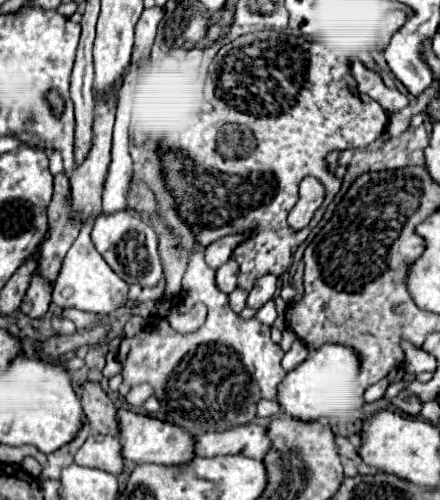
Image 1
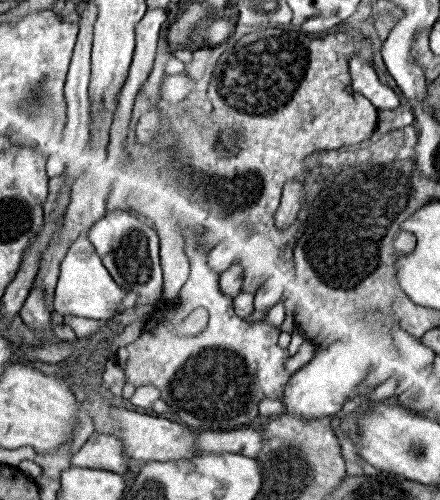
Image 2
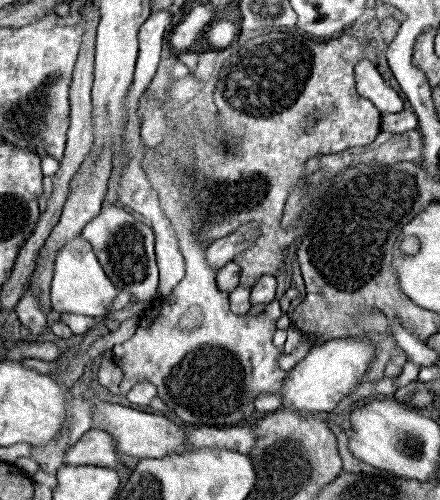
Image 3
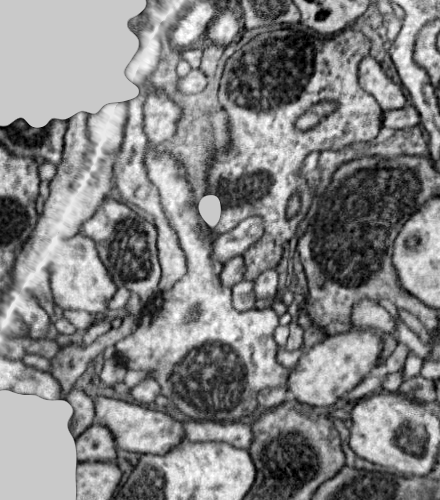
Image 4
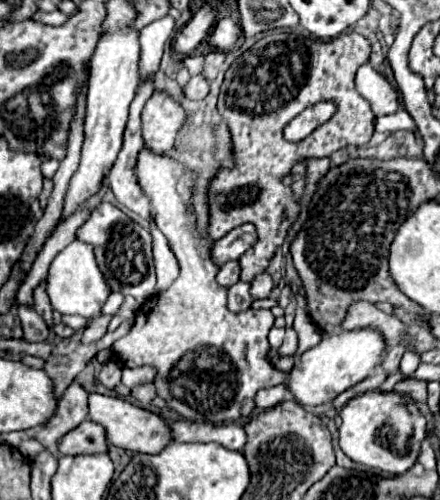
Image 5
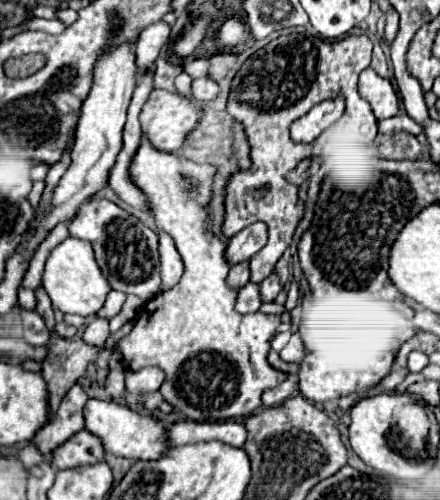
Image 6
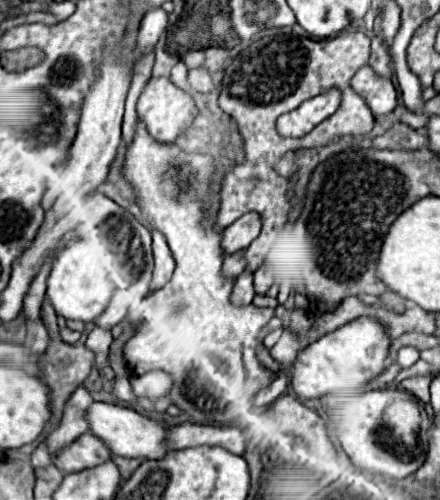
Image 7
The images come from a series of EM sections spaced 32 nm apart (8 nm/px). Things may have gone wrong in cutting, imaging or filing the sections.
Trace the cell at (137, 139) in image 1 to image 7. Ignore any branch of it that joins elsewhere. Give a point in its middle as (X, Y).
(168, 112)

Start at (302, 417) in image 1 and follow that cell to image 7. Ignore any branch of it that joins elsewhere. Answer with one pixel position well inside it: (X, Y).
(351, 358)

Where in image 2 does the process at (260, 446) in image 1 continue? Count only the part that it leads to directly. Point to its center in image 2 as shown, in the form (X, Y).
(250, 441)

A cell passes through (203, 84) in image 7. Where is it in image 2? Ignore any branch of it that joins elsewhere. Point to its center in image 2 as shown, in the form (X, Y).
(175, 88)

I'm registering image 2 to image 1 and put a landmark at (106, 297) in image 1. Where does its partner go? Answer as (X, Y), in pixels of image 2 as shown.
(105, 304)

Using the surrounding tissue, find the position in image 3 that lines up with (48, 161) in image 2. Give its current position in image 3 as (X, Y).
(42, 160)

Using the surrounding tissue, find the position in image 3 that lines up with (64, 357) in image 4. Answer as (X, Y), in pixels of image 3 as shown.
(62, 361)

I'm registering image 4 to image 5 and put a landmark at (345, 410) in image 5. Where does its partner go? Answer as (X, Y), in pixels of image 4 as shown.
(353, 409)

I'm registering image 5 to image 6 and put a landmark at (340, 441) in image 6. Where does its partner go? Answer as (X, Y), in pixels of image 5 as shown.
(329, 442)

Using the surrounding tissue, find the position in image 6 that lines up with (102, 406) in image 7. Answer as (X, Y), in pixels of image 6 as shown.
(96, 403)

